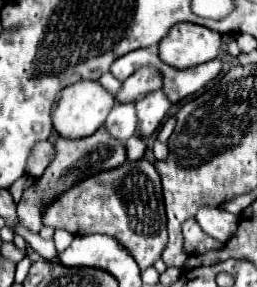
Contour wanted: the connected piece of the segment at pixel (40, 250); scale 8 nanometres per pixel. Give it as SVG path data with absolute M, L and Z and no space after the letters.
M21 224L17 226L17 234L21 234L21 236L27 240L27 244L29 244L39 256L43 256L45 260L51 260L51 258L57 256L55 246L53 246L53 240L43 240L39 234L33 234L33 232L25 230Z

